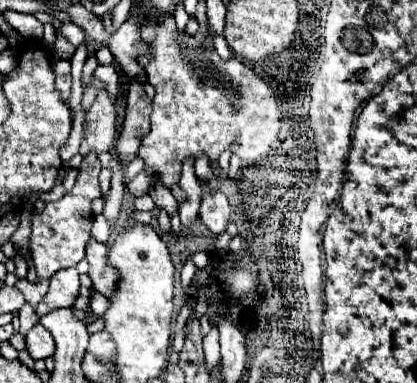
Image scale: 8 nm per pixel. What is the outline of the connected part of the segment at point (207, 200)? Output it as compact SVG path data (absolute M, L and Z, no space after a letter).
M207 182L201 188L203 188L203 200L199 208L199 218L211 230L211 234L221 236L229 224L229 214L231 214L229 202L221 190L211 194L211 190L207 188Z

